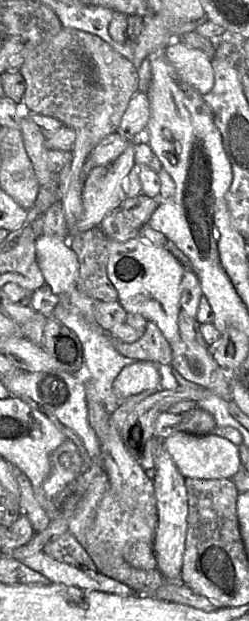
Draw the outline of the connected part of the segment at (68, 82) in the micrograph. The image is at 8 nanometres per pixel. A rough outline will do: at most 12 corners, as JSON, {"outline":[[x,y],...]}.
{"outline":[[61,29],[19,72],[23,107],[76,133],[58,175],[69,232],[86,160],[139,91],[98,36]]}

